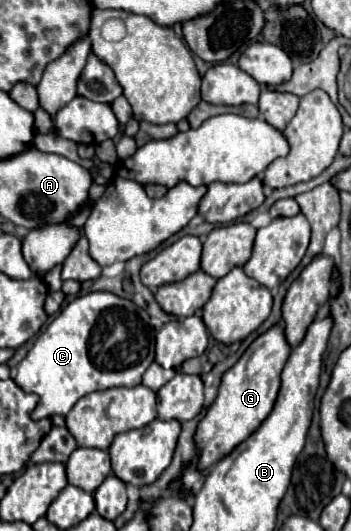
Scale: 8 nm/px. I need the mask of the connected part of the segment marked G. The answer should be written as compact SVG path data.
M276 323L266 333L256 337L252 345L244 351L244 355L238 359L238 363L224 373L218 397L210 405L206 417L200 421L196 431L200 469L210 469L220 457L228 455L238 443L250 437L250 433L254 433L258 425L268 417L274 407L280 389L280 373L284 363L288 361L290 351L292 347L286 341L284 329Z

